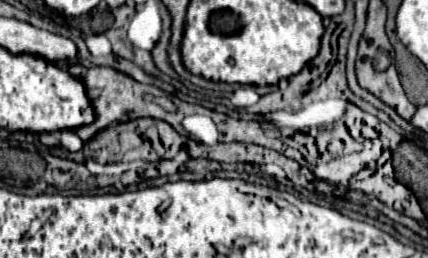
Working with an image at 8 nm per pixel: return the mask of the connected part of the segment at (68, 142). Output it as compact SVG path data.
M69 129L59 131L59 141L61 141L61 145L63 145L65 149L69 149L69 151L79 151L81 145L83 145L83 141L81 141L73 131L69 131Z

